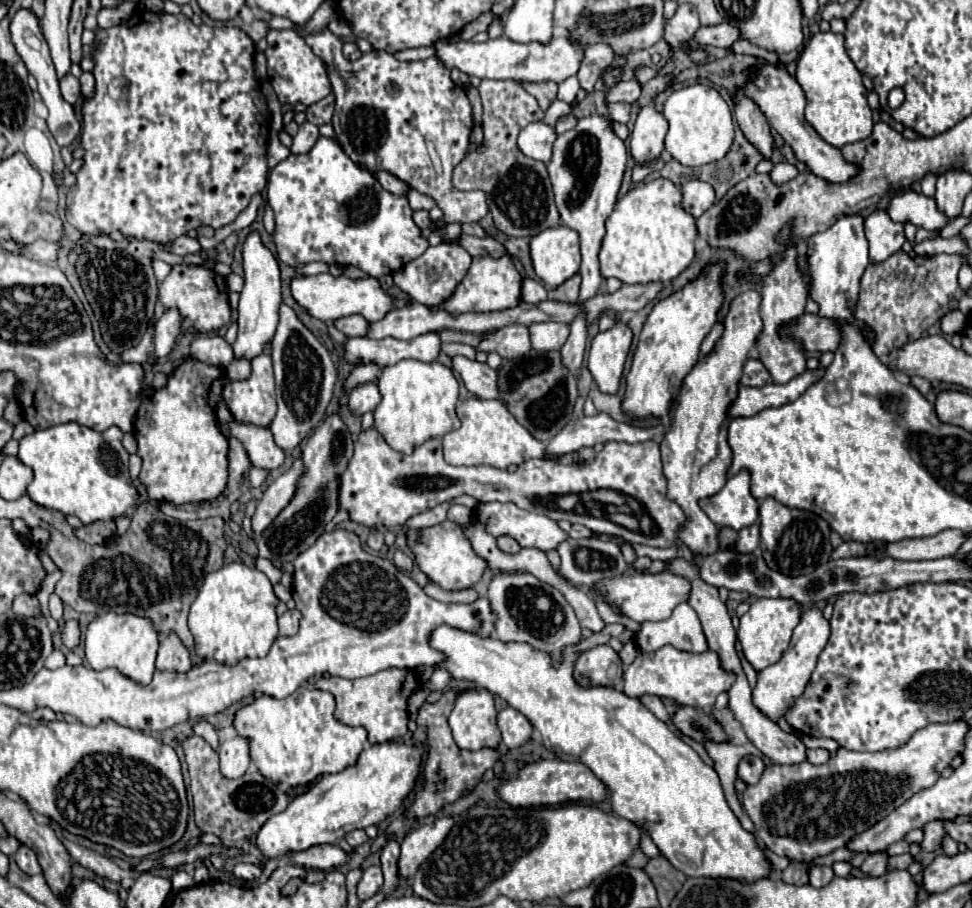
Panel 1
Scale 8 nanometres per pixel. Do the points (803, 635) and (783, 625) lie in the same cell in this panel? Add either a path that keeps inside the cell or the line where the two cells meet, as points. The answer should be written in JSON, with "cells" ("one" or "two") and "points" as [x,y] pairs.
{"cells":"two","points":[[758,673],[782,658],[790,645],[794,628],[800,621],[802,609]]}

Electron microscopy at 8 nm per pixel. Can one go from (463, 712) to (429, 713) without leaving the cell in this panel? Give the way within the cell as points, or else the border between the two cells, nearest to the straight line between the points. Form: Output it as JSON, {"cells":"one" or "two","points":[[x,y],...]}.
{"cells":"two","points":[[463,691],[458,696],[454,709],[448,718],[454,742],[462,750],[467,751],[478,751],[482,750],[482,748],[497,750],[500,748]]}

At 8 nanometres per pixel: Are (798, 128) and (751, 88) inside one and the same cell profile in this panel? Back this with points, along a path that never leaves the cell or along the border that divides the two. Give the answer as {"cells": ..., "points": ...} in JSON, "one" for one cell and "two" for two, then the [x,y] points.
{"cells":"one","points":[[772,106]]}

